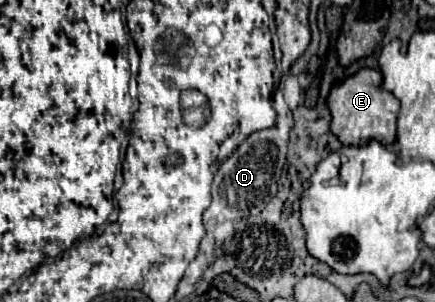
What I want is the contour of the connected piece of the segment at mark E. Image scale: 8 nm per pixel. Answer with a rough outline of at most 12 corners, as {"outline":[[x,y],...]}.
{"outline":[[359,69],[327,97],[343,145],[395,141],[397,99]]}

